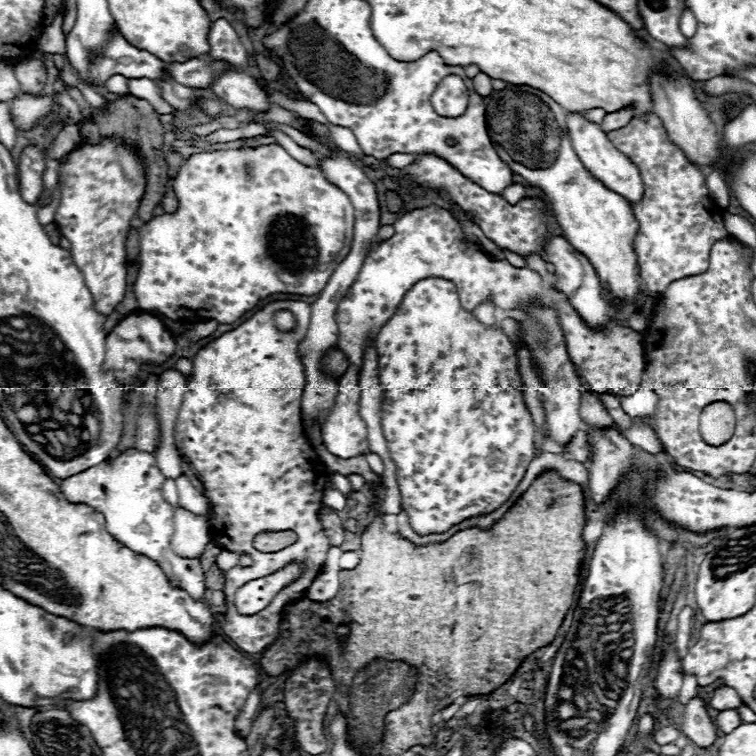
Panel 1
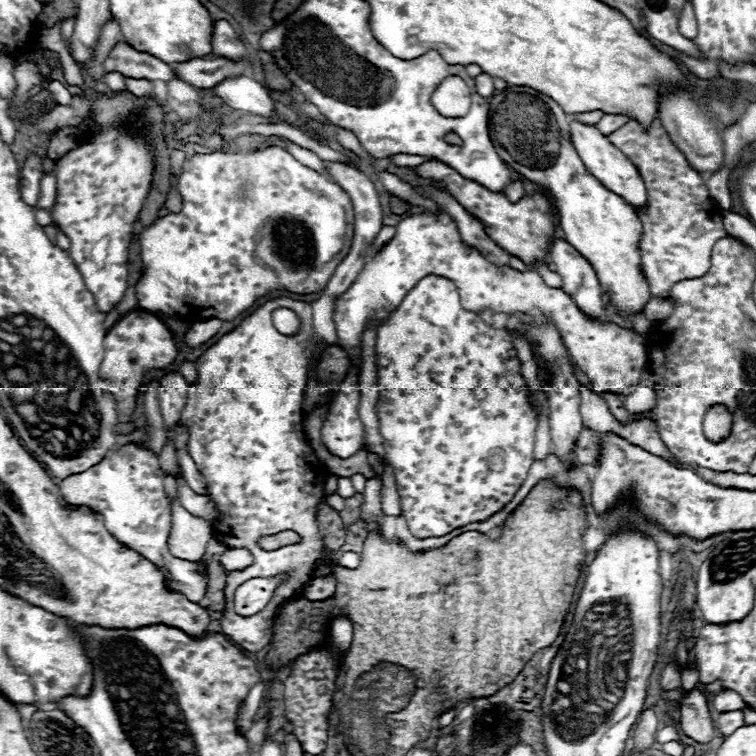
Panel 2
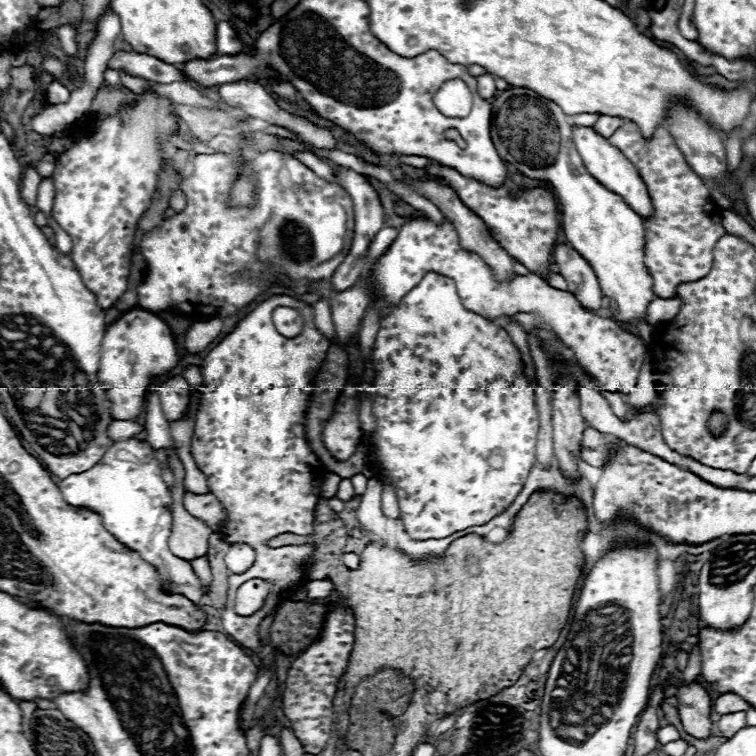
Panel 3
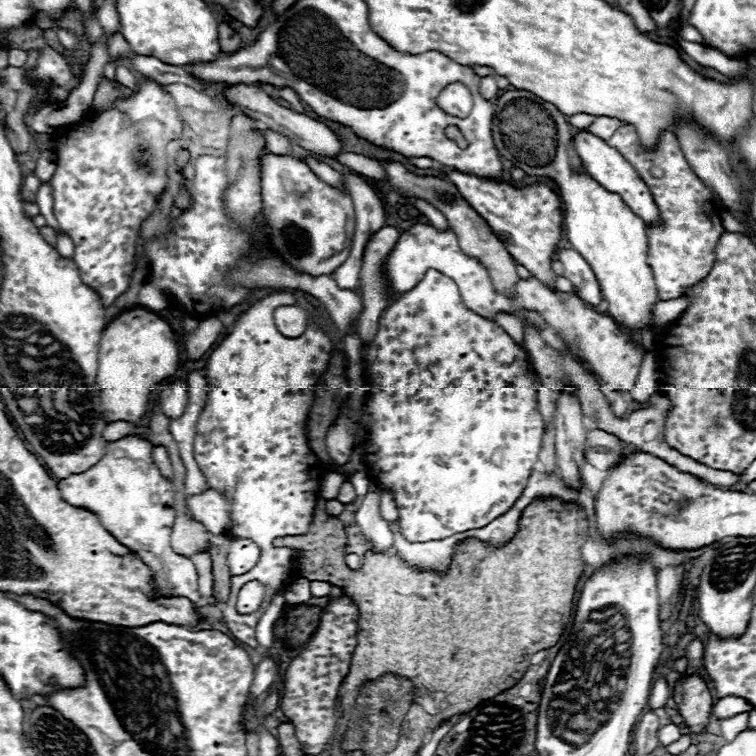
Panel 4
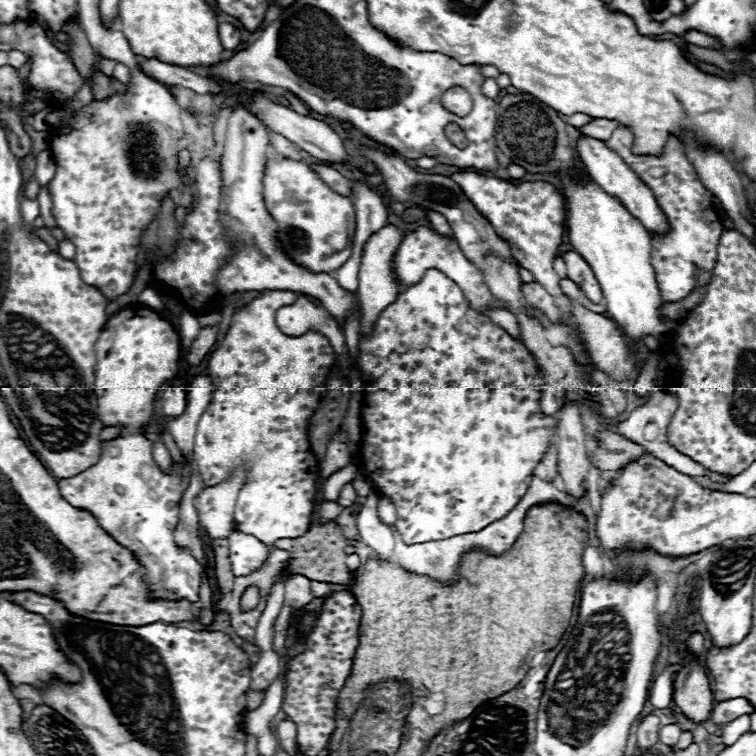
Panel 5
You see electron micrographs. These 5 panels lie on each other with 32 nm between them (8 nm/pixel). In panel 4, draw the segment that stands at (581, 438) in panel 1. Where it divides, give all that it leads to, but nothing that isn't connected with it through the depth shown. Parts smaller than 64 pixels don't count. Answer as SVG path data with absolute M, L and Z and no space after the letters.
M590 430L586 434L586 452L584 458L588 464L596 466L598 470L608 470L626 448L634 448L616 436L602 432L602 430Z

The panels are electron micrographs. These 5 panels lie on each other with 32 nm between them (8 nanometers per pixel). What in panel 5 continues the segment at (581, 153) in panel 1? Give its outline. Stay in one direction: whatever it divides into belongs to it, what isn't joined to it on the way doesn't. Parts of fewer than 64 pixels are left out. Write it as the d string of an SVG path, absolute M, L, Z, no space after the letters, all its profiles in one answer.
M580 136L578 138L578 154L582 158L582 164L588 172L588 176L608 194L614 194L620 198L620 202L644 224L646 230L666 230L666 218L660 210L660 206L656 204L656 198L652 194L652 190L630 170L630 166L614 152L610 150L602 140L592 138L592 136Z

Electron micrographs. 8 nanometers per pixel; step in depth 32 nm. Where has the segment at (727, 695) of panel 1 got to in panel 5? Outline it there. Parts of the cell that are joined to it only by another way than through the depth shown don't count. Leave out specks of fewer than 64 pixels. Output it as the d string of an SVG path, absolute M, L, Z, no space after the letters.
M728 698L728 700L722 700L722 702L716 702L714 704L714 710L712 710L712 720L716 724L722 724L722 722L728 722L728 720L734 720L742 714L752 714L754 712L754 706L744 700L744 698Z

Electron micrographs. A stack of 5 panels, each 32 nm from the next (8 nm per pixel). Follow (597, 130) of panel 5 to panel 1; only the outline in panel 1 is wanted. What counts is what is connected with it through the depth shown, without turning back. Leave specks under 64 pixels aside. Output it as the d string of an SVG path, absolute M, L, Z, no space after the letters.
M628 106L628 108L622 108L618 112L606 114L606 118L604 118L604 122L600 126L602 126L604 132L610 132L610 130L616 130L616 128L626 126L634 116L636 116L636 108L634 106Z

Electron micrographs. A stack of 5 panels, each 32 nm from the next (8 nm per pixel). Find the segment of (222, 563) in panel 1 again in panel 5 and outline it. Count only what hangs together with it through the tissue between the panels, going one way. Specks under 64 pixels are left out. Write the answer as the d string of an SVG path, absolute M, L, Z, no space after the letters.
M232 532L230 542L230 568L234 576L244 576L256 570L266 558L266 546L252 536Z

